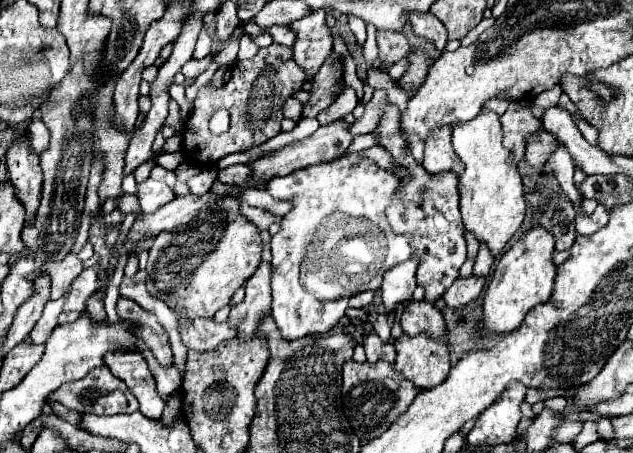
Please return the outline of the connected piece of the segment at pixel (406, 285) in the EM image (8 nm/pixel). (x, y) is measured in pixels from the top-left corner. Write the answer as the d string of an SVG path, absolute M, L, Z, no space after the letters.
M409 259L403 261L395 267L391 267L391 271L385 273L383 277L383 285L381 285L381 297L383 297L383 305L387 307L387 311L391 311L397 303L409 301L417 283L415 283L415 269L419 267L419 261Z

